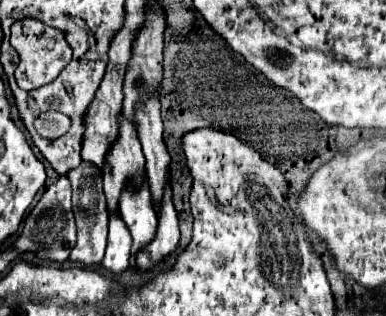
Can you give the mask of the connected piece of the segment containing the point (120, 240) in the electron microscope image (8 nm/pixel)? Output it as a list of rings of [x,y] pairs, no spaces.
[[[119,212],[109,214],[109,236],[103,266],[115,274],[121,274],[129,266],[131,258],[131,232]]]

